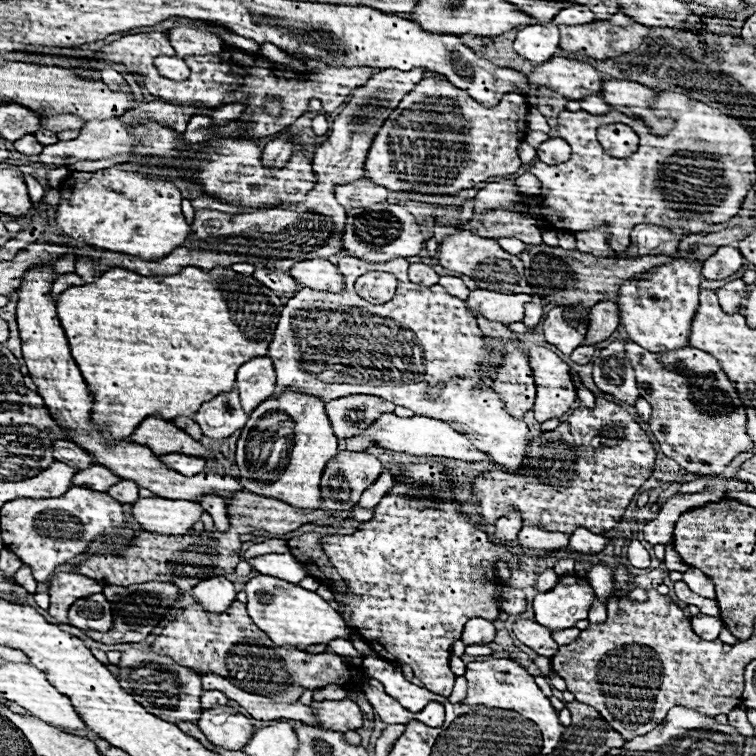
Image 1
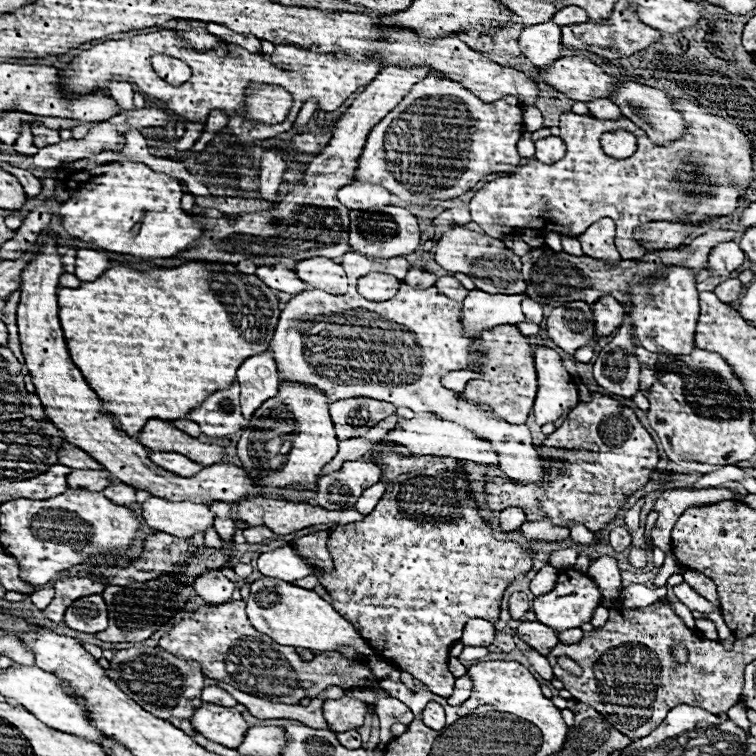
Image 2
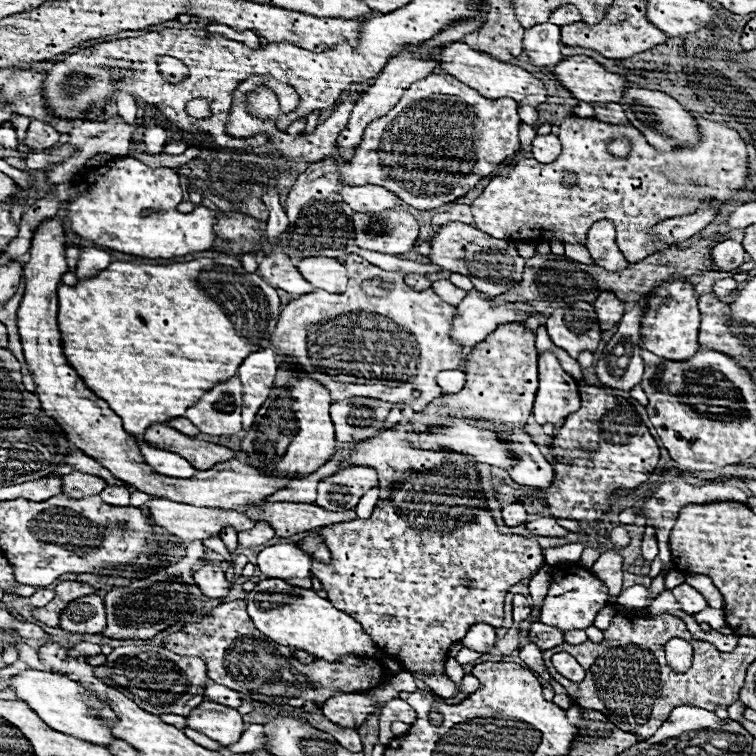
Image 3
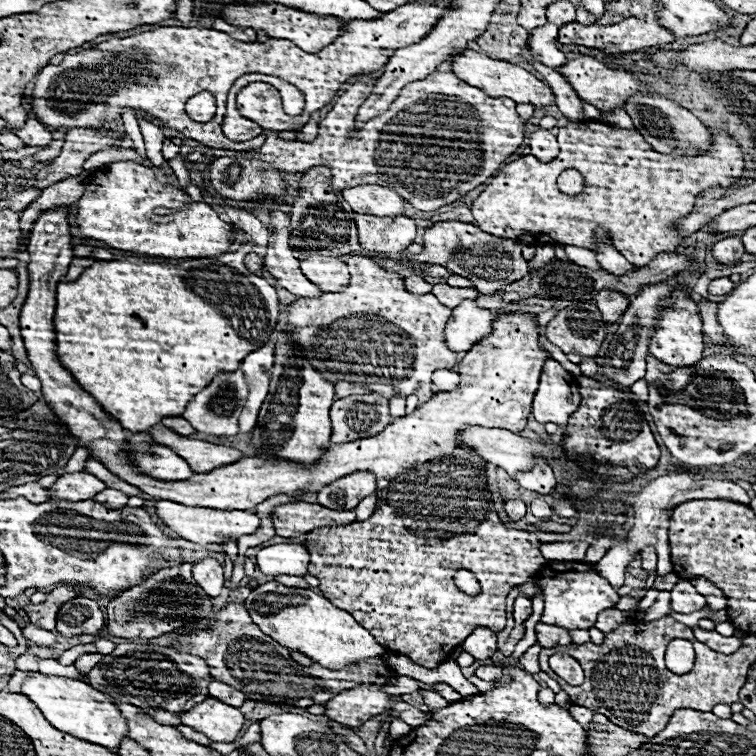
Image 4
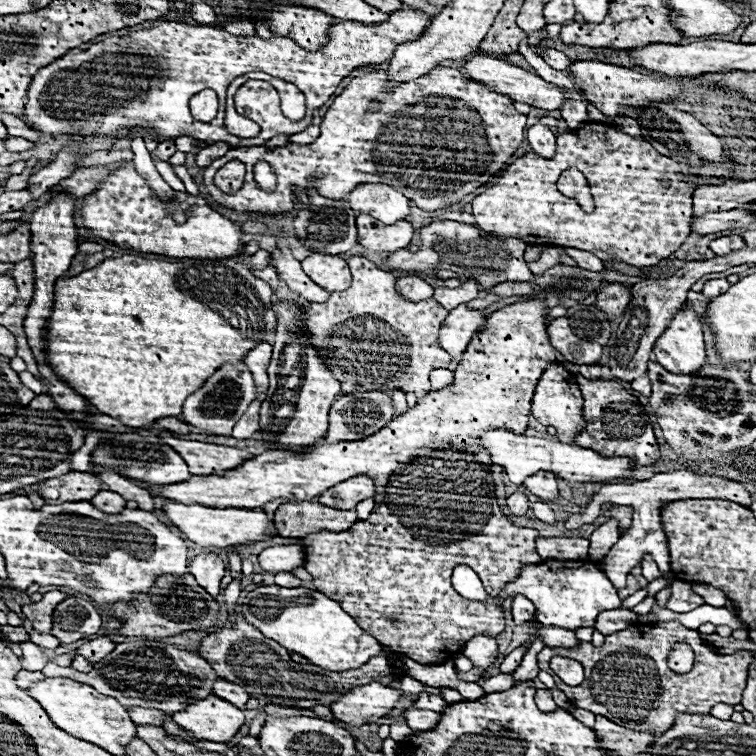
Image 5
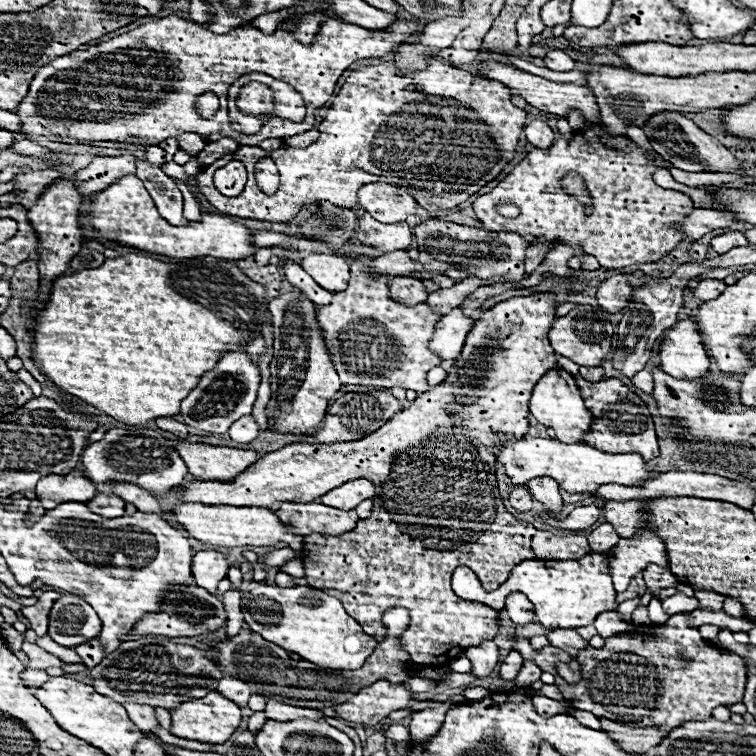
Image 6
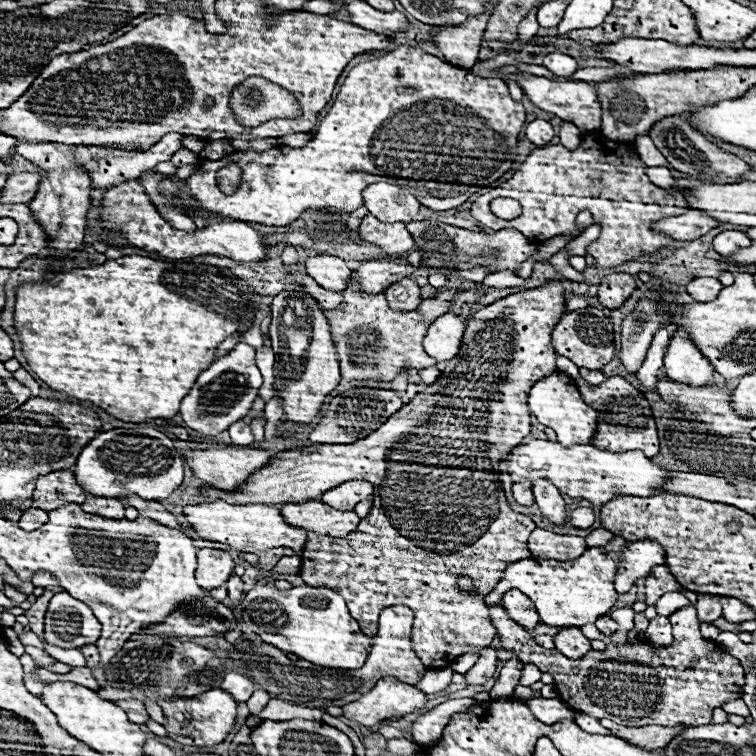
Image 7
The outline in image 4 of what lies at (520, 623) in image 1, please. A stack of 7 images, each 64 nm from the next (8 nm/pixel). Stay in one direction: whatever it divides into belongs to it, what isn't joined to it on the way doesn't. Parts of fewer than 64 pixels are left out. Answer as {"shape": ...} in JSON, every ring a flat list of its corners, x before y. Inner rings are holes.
{"shape":[[538,622,536,624,536,642,542,648,554,648,554,646,568,646,570,644,570,636,568,630,558,628,558,626,548,626]]}

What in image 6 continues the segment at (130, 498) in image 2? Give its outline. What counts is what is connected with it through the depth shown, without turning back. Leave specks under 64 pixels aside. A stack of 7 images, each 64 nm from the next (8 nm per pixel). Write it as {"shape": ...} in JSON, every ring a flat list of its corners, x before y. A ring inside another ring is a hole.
{"shape":[[96,494,94,500,88,502,90,510,100,514,100,516,106,516,106,518,118,518,124,514,124,500,120,496,114,496,114,494]]}

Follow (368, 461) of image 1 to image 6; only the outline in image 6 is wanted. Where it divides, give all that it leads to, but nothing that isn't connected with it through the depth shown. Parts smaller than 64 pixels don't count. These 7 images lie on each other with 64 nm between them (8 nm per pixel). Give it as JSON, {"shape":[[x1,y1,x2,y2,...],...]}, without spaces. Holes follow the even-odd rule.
{"shape":[[350,480,338,488,326,492,320,502,330,504,332,508,350,508,354,510,362,500,374,498,374,484,370,480]]}

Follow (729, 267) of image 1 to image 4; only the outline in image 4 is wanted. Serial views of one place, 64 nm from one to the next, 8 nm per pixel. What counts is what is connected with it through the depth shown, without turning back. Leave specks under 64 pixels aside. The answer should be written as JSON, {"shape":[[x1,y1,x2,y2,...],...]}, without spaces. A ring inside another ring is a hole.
{"shape":[[724,238,712,246,712,256,716,258,716,262,726,266,736,266,742,260,744,252,746,250,738,238]]}

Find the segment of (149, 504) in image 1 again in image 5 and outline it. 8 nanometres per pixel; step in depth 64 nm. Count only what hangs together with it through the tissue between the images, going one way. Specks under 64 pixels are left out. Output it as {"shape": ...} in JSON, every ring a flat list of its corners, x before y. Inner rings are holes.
{"shape":[[164,502,162,504,162,512,166,514,168,522,178,528,182,534,186,534,188,540,196,542,198,546,238,546,246,540,252,542,262,542,266,540,266,530,270,528,272,536,276,536,276,528,274,522,268,522,266,514,262,510,246,510,246,508,206,508,206,506,186,506,186,504,178,504,178,502]]}

